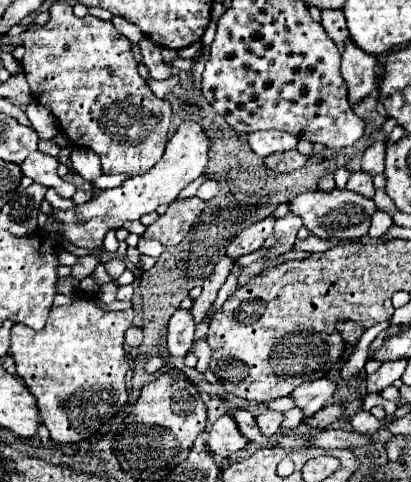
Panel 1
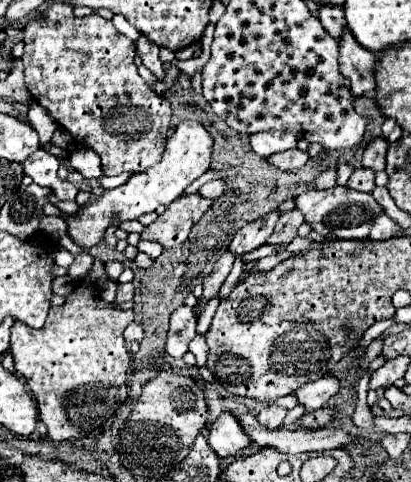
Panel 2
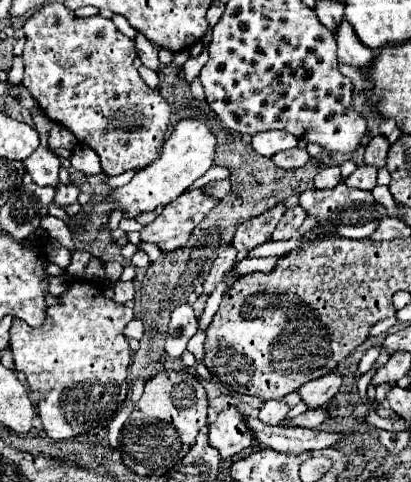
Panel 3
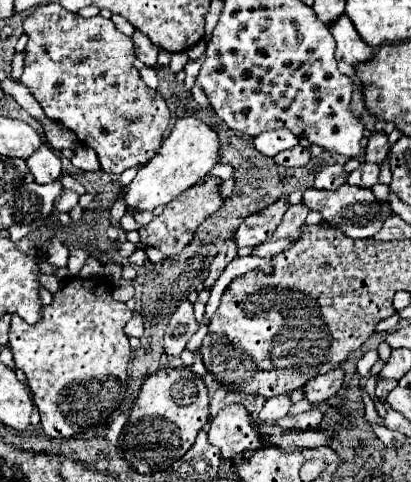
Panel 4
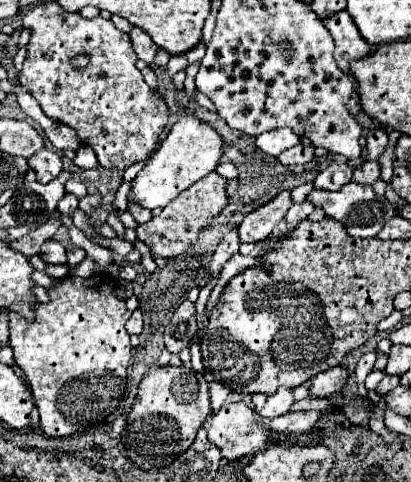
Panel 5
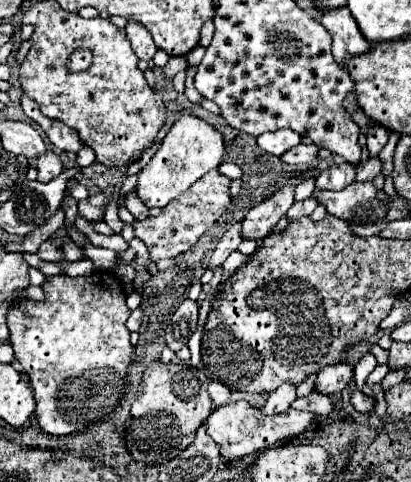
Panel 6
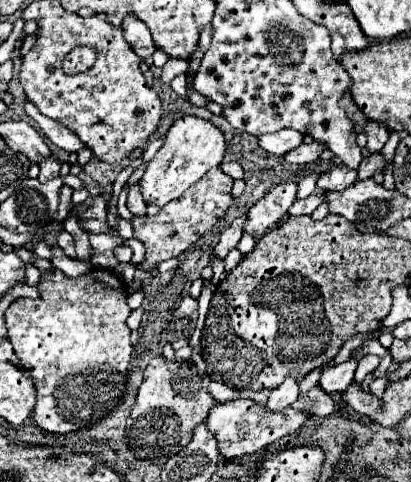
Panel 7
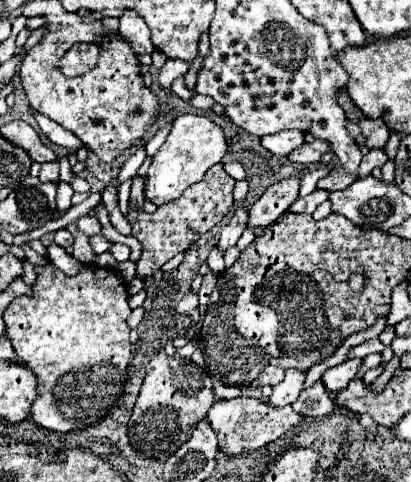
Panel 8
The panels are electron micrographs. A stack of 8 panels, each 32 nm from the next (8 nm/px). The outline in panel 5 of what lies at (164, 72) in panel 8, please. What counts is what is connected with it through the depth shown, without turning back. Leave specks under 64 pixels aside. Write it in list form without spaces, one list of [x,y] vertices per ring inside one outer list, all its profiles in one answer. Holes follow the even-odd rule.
[[[176,54],[176,56],[172,56],[172,58],[170,58],[170,62],[168,62],[166,70],[168,70],[168,74],[170,74],[170,76],[174,76],[176,72],[184,70],[186,66],[188,66],[188,60],[186,60],[186,54]]]

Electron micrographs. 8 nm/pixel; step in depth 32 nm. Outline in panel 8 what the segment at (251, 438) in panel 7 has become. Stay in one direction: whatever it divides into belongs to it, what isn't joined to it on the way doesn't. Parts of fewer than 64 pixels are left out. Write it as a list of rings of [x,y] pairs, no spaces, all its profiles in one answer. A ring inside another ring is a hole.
[[[232,398],[232,400],[218,400],[206,418],[216,432],[218,448],[228,456],[238,456],[242,452],[258,450],[278,438],[282,438],[286,432],[302,424],[304,416],[294,412],[292,406],[288,408],[268,408],[268,404],[254,400],[254,398]]]

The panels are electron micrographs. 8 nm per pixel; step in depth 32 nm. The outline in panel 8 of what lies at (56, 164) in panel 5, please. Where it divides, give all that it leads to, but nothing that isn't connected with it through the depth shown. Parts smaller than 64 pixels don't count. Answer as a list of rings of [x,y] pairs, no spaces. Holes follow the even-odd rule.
[[[54,160],[54,162],[44,162],[38,178],[40,178],[40,182],[58,180],[58,160]]]

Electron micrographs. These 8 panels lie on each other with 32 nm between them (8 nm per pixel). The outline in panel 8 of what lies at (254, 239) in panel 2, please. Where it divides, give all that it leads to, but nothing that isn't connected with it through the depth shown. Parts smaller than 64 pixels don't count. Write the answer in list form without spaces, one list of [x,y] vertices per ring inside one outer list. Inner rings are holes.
[[[288,178],[272,184],[272,188],[268,188],[268,192],[264,192],[264,196],[256,200],[256,204],[248,210],[248,228],[264,230],[274,224],[298,198],[298,188],[298,178]]]

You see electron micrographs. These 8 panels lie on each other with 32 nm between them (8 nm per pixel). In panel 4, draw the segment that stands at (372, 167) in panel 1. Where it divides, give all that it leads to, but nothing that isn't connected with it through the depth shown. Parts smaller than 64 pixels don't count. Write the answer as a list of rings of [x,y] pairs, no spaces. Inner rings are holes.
[[[378,132],[378,134],[372,134],[368,138],[368,146],[366,146],[366,156],[364,160],[366,162],[374,162],[374,164],[382,164],[388,156],[388,150],[390,150],[390,142],[388,142],[388,136],[384,132]]]

